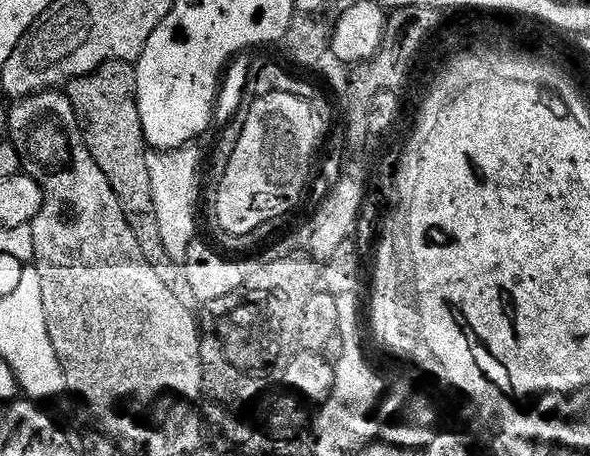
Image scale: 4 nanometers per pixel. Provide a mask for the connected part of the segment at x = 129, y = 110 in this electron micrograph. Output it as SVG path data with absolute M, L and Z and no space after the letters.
M109 60L90 73L70 81L68 95L82 121L86 145L96 158L96 166L104 170L104 178L112 186L116 198L126 215L132 234L144 250L144 258L155 266L169 265L171 259L164 250L160 238L160 226L156 222L156 206L152 202L152 178L148 178L148 145L144 138L144 126L138 109L138 74L135 65L128 60Z

